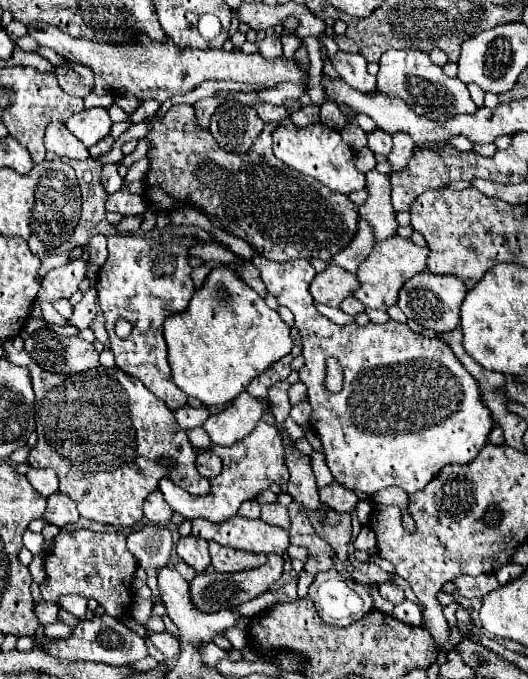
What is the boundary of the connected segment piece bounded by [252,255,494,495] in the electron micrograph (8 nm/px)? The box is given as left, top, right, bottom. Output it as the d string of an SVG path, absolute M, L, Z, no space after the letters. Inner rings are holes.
M254 255L252 265L260 271L268 293L276 295L278 303L294 313L304 345L302 355L306 363L298 373L300 381L308 387L308 399L312 405L310 425L322 439L326 463L334 473L336 483L350 491L362 491L368 495L392 485L402 487L406 493L416 493L424 489L444 465L470 463L476 459L480 449L486 445L494 421L490 409L480 401L476 379L464 369L448 345L438 339L418 335L410 331L408 325L392 319L384 325L334 325L316 311L312 295L308 293L310 281L316 275L310 261L298 259L292 263L272 263L262 255ZM328 357L336 357L344 367L344 389L336 395L330 395L322 385L324 361Z

